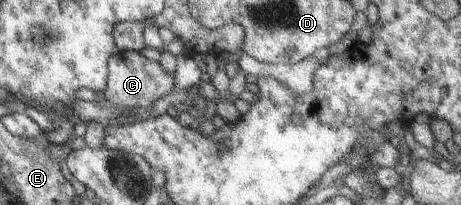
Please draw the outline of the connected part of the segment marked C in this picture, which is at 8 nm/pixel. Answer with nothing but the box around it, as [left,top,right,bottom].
[104,51,174,108]

